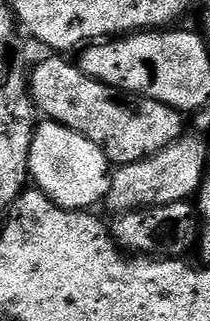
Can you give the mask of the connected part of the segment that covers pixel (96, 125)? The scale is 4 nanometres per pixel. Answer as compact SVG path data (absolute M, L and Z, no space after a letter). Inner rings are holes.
M53 55L33 68L28 84L37 112L96 143L111 166L127 165L156 156L184 136L184 117L177 109L147 97L111 89L91 79L77 64L69 65L62 57L65 56Z

